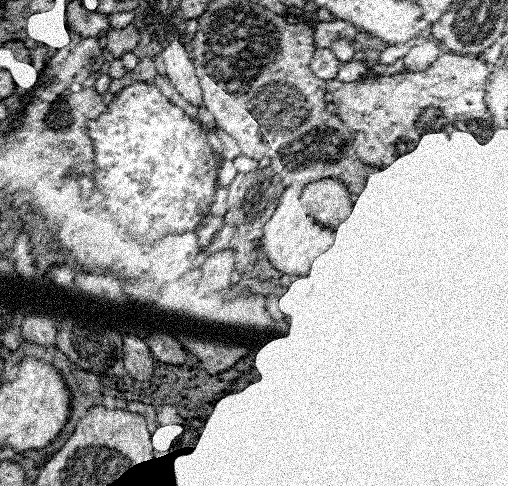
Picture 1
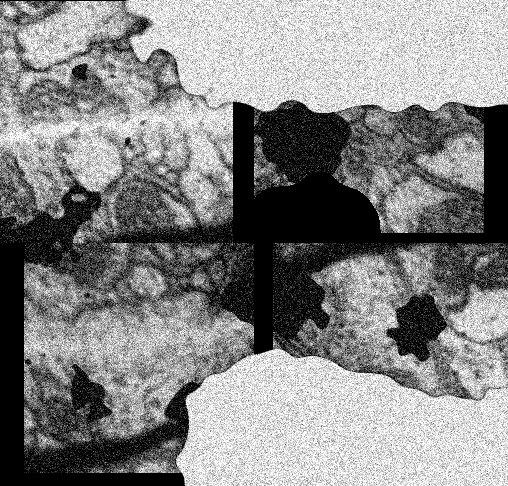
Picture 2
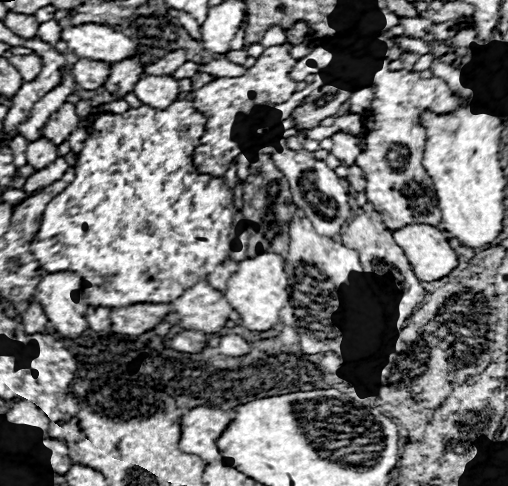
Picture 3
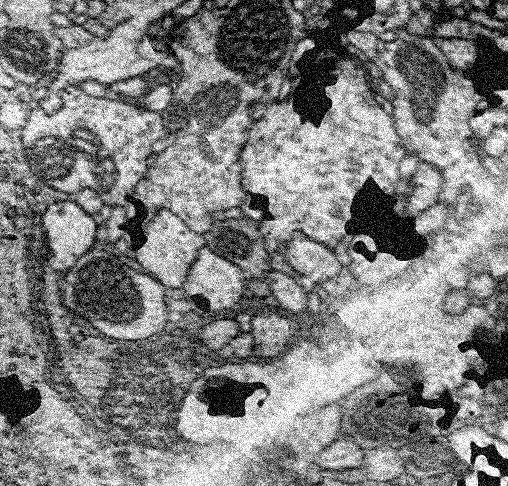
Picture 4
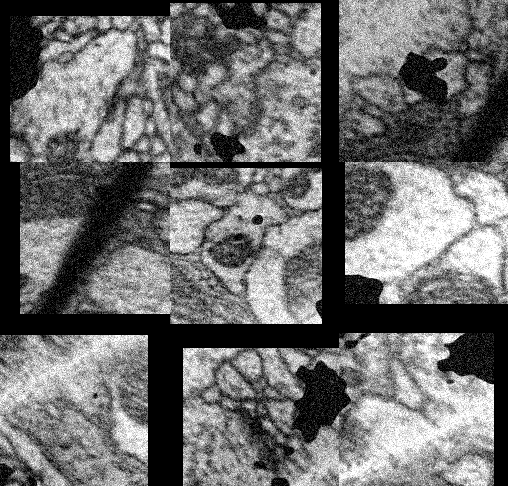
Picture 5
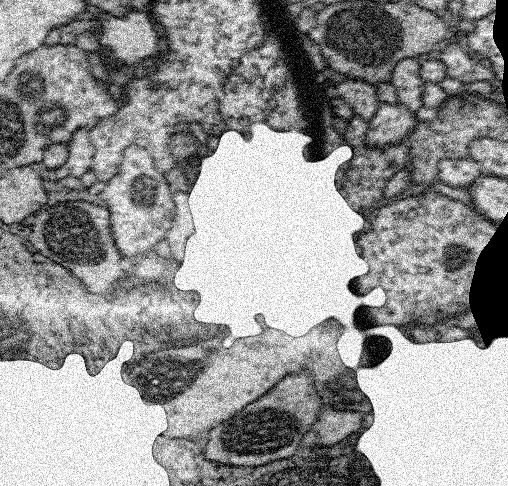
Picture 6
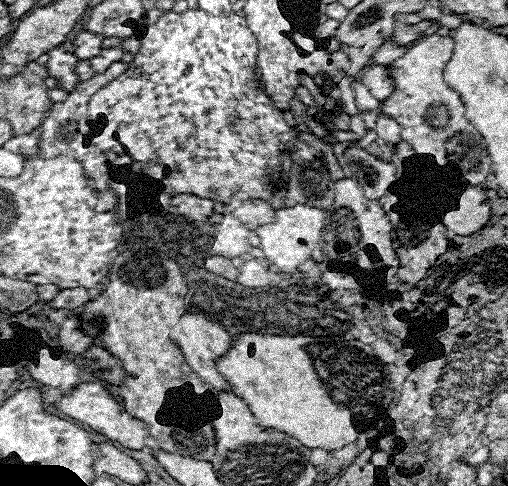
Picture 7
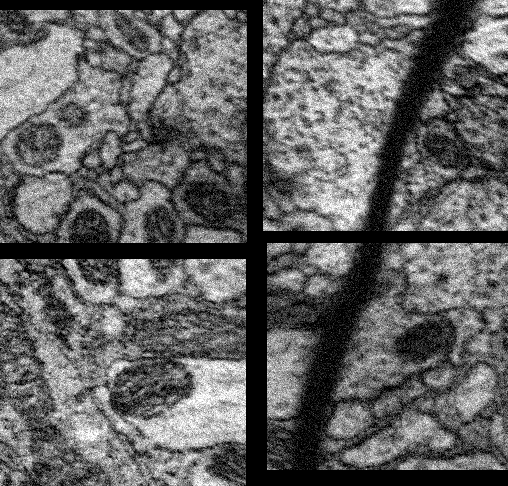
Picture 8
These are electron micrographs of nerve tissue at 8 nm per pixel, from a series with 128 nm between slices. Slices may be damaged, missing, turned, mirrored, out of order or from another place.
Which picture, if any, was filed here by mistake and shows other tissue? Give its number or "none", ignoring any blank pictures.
none

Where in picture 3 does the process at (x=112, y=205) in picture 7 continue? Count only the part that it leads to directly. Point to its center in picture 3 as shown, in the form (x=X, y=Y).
(x=33, y=322)

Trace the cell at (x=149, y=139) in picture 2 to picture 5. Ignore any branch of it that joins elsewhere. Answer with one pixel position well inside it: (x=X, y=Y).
(x=134, y=123)

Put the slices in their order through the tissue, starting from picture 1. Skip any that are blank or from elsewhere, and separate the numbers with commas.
1, 4, 2, 6, 8, 7, 3, 5

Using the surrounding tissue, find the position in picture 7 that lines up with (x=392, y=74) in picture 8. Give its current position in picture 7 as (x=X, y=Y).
(x=173, y=41)

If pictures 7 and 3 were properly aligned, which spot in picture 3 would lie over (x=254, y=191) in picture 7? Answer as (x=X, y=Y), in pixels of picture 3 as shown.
(x=214, y=259)

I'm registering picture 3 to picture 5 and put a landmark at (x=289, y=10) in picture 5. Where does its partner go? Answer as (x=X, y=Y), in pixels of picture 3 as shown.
(x=186, y=58)

